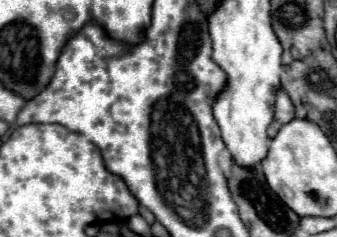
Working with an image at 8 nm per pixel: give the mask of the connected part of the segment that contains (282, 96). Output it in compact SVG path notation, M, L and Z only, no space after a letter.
M278 90L276 108L274 108L274 122L268 128L268 136L272 138L280 130L280 126L290 122L292 118L294 118L294 104L292 104L292 100L288 98L288 94L284 90Z

